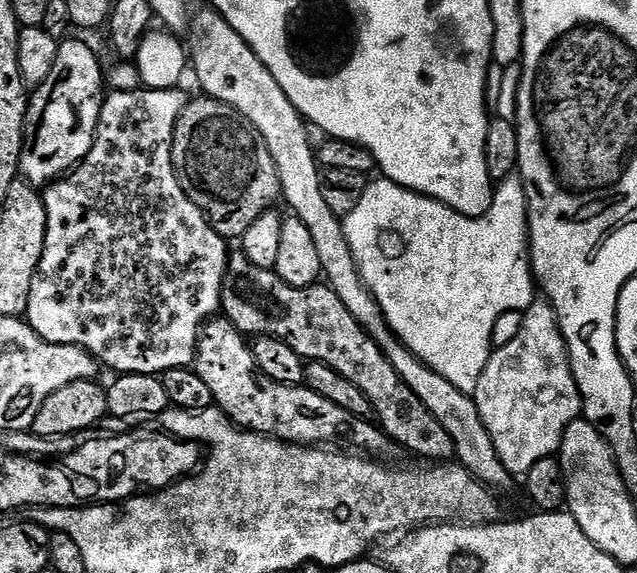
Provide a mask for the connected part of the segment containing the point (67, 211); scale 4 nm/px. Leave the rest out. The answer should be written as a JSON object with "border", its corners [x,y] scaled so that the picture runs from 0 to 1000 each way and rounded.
{"border":[[[223,154],[209,161],[174,159],[162,173],[157,192],[154,232],[148,236],[144,262],[138,262],[133,276],[122,284],[122,291],[108,304],[83,316],[66,335],[66,351],[75,373],[75,394],[69,415],[69,443],[63,450],[60,475],[50,485],[50,506],[44,520],[39,557],[47,574],[64,593],[78,600],[105,600],[130,607],[141,616],[155,637],[170,640],[179,653],[212,649],[228,656],[248,656],[272,642],[295,642],[305,634],[311,620],[314,588],[328,560],[344,550],[349,538],[349,504],[355,499],[355,471],[361,464],[363,442],[355,440],[356,421],[327,389],[320,372],[305,358],[301,346],[289,339],[283,318],[273,302],[270,283],[270,255],[273,253],[273,229],[283,199],[292,190],[295,168],[279,154]]]}

